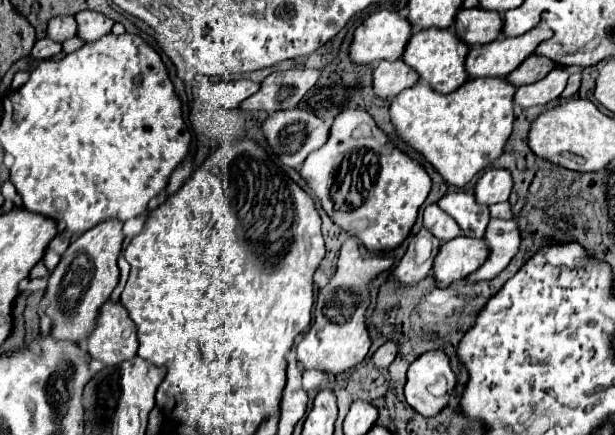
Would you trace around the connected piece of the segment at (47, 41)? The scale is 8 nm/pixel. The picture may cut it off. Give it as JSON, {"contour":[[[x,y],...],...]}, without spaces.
{"contour":[[[43,38],[43,40],[35,42],[35,46],[31,50],[31,56],[35,60],[47,60],[47,58],[59,54],[59,52],[61,52],[61,44],[59,42],[53,42],[51,38]]]}

